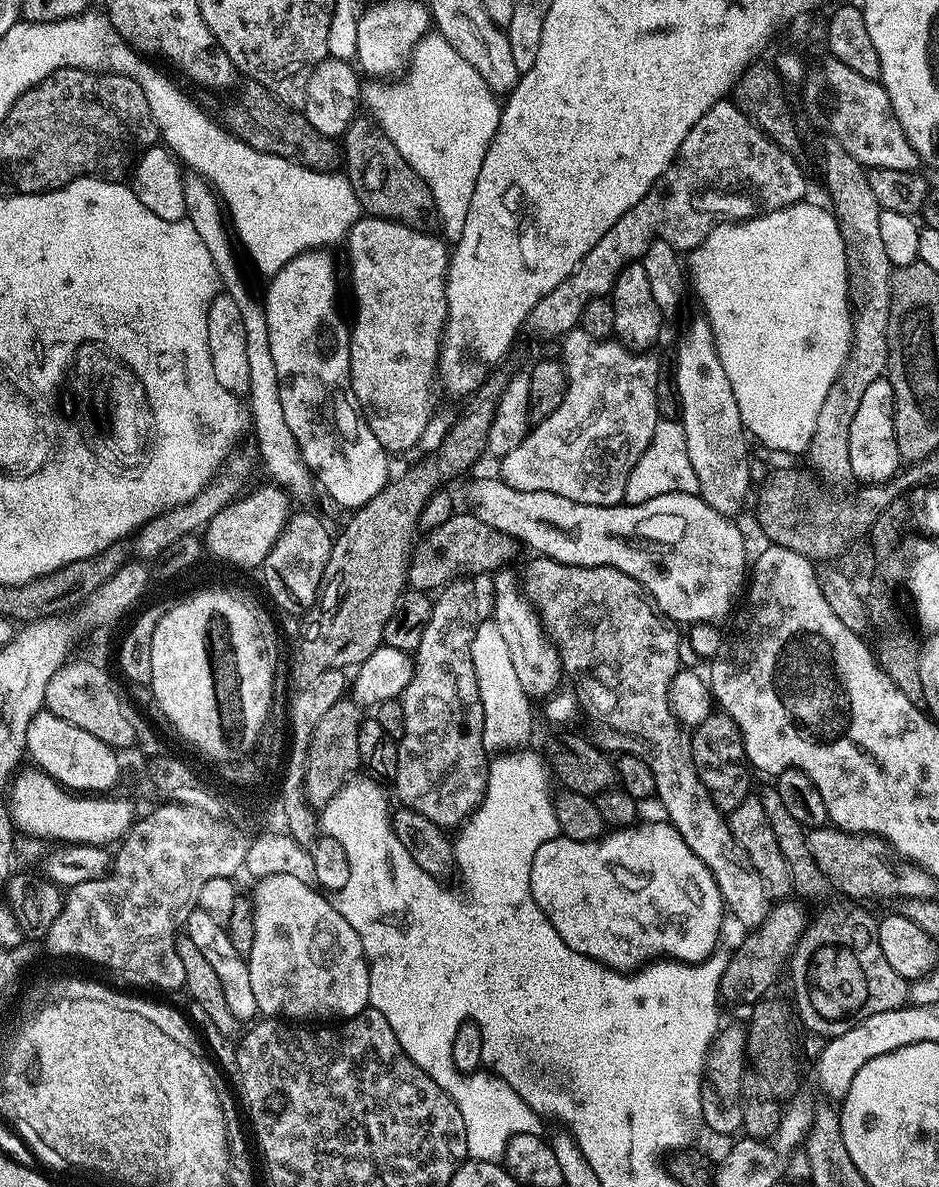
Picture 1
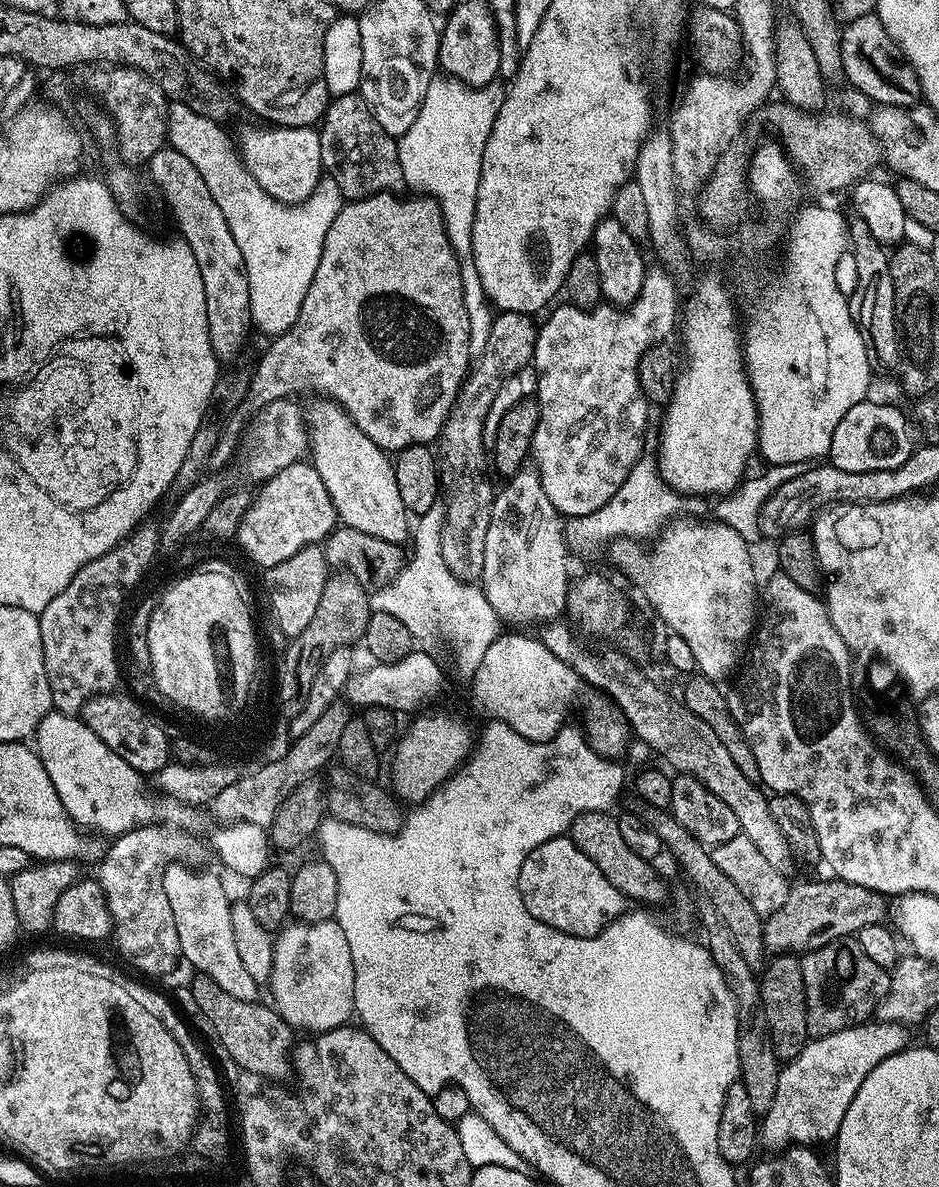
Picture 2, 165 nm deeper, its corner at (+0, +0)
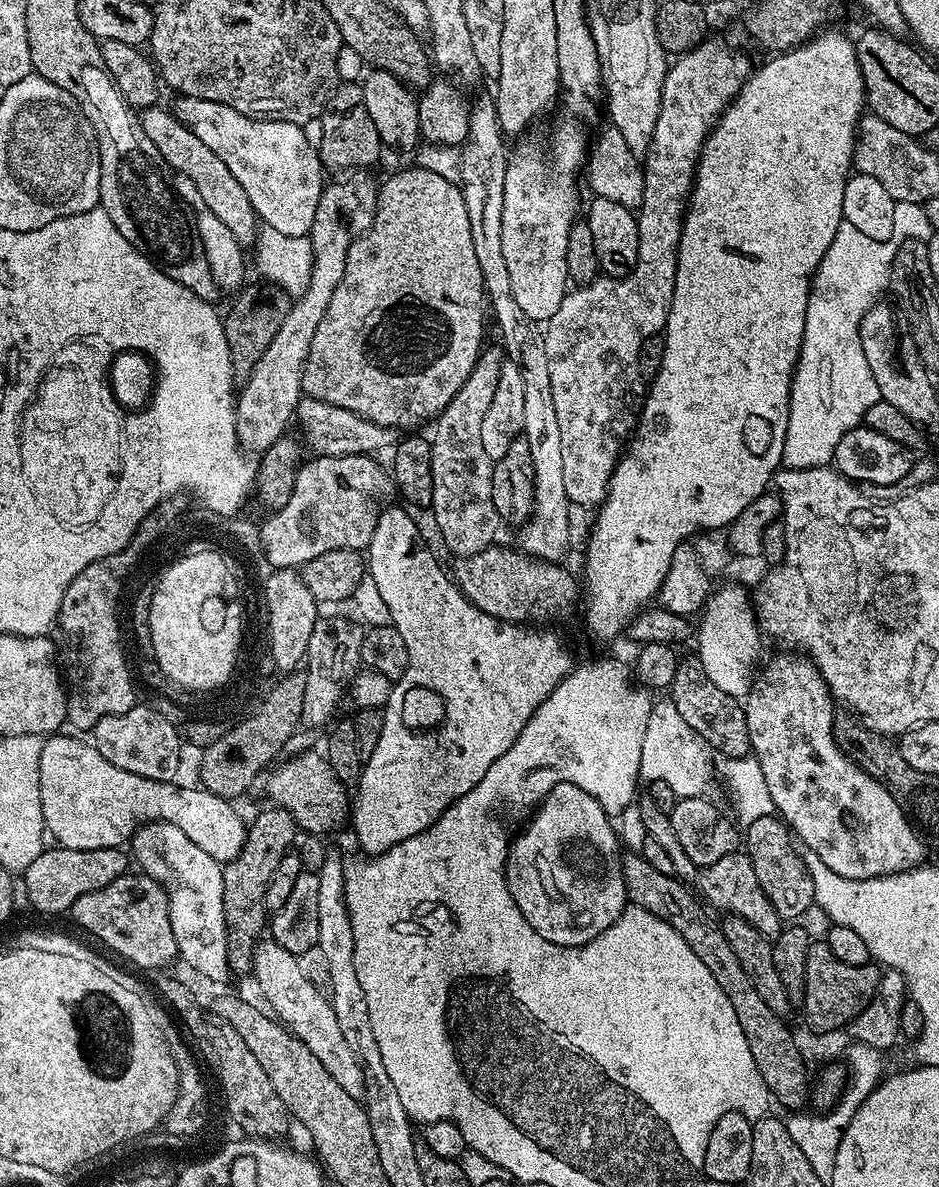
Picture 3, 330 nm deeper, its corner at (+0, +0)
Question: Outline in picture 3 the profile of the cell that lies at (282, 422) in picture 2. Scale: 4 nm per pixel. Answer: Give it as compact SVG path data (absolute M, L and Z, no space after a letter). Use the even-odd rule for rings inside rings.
M304 396L301 399L298 409L298 422L299 420L300 428L304 431L303 443L307 447L309 444L316 456L372 456L373 454L380 454L376 452L382 451L383 448L385 450L391 449L398 440L397 429L378 426L378 422L370 422L370 418L359 416L350 410L342 410L342 406L330 406L330 402L316 400L313 396Z

